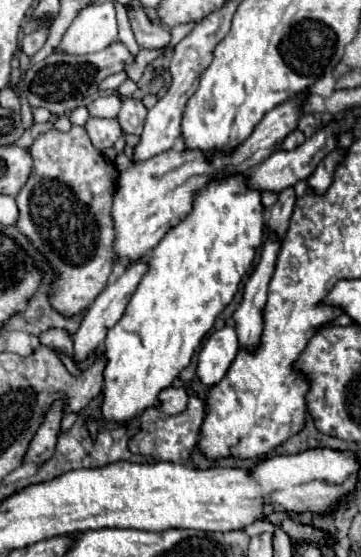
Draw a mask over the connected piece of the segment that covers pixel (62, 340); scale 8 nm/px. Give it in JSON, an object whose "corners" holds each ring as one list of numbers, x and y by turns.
{"corners":[[51,329,51,331,45,331,45,333,39,335,39,339,41,339,41,343,43,343,45,347,57,347,59,351,67,353,69,357,73,355,73,353,71,353,71,349,73,349,71,335,69,335,67,331,63,331,63,329]]}

